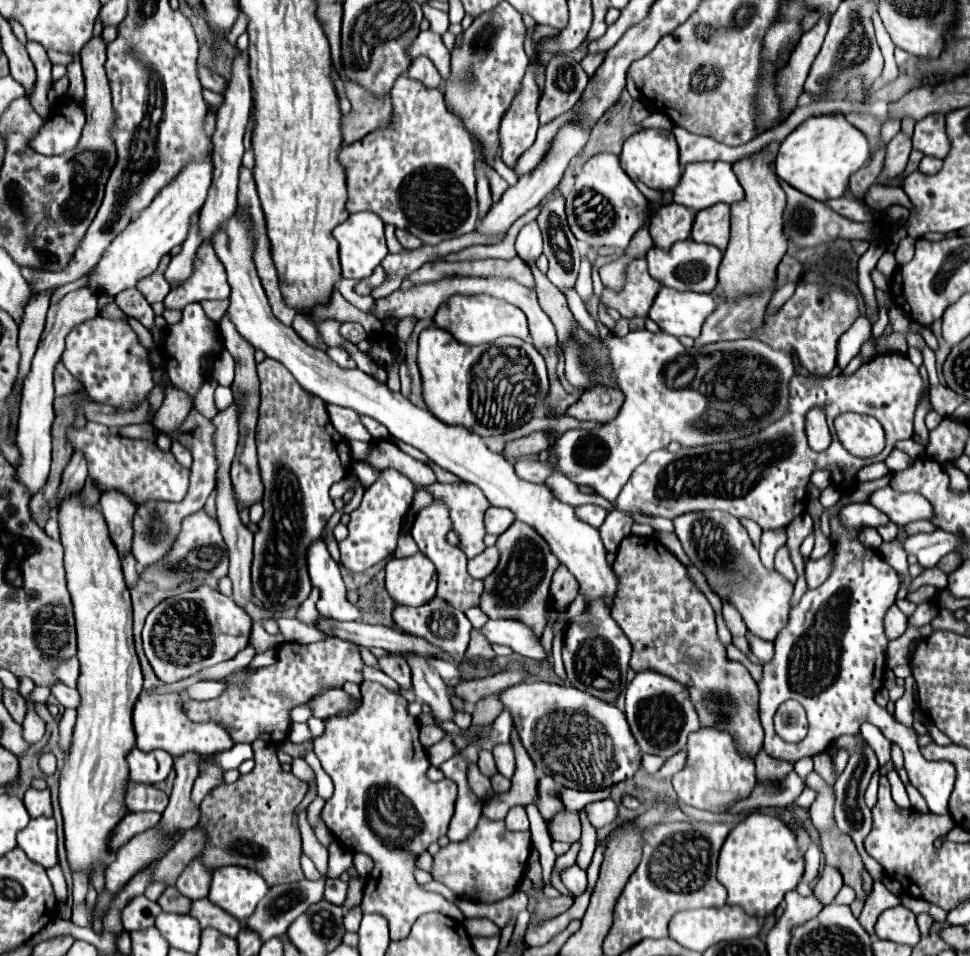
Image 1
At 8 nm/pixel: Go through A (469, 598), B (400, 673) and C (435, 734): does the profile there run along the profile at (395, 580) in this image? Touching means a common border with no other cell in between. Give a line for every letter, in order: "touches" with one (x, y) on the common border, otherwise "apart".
A: touches (434, 569)
B: apart
C: apart

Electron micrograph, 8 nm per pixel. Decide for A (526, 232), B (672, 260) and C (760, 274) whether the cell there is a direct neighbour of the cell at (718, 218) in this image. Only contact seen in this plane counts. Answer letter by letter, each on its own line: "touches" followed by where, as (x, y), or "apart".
A: apart
B: touches (707, 243)
C: touches (729, 229)

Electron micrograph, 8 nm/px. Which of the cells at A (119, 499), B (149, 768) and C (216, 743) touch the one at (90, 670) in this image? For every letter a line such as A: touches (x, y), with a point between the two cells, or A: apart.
A: touches (108, 534)
B: touches (127, 763)
C: touches (132, 720)

